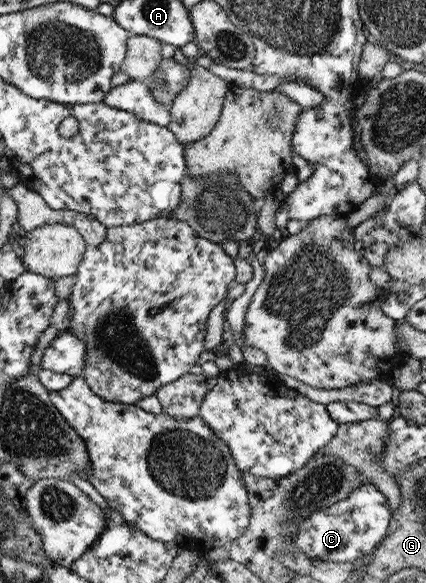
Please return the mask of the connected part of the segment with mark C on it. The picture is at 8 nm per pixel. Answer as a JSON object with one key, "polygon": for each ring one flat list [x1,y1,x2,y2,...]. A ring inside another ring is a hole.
{"polygon":[[363,483,348,495,347,499,315,511,299,523,299,535,289,540,294,540,294,545,308,559,316,563,353,563,364,555,374,552,388,536,388,528,393,524,391,506,387,503,387,497,371,483]]}

